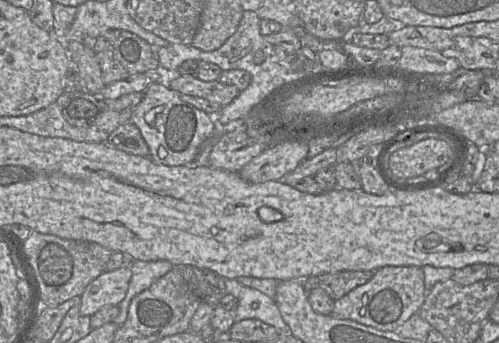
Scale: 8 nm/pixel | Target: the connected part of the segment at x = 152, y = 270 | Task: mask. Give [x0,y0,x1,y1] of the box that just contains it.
[114,260,174,326]

